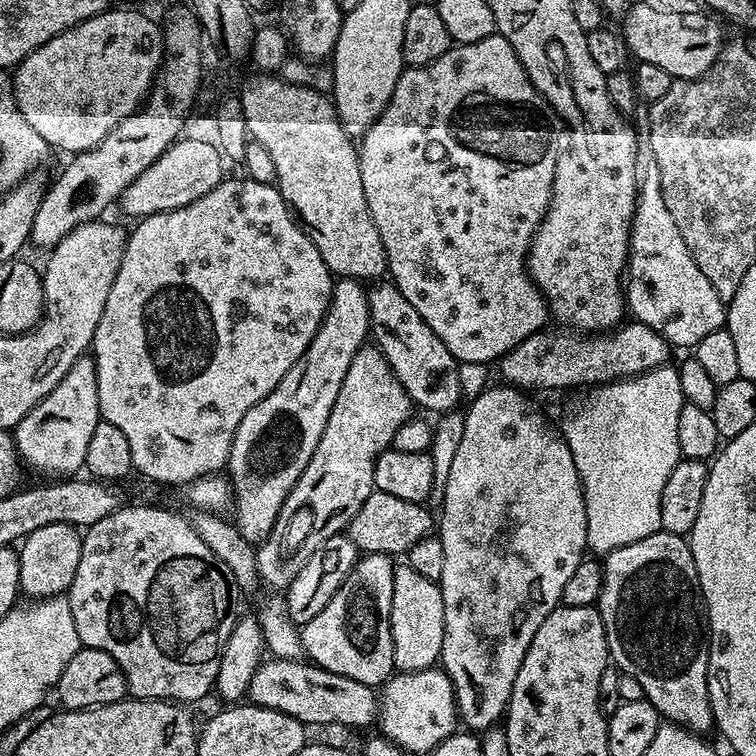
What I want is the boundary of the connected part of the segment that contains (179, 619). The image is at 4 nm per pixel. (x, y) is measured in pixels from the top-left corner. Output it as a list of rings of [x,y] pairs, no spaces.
[[[132,504],[127,506],[121,506],[116,509],[115,512],[111,512],[106,518],[102,518],[102,522],[94,522],[94,526],[90,526],[84,533],[80,542],[82,546],[82,554],[78,558],[78,570],[74,574],[74,582],[68,588],[66,597],[69,602],[70,611],[74,616],[75,629],[78,632],[78,638],[81,645],[86,648],[93,648],[94,650],[106,650],[106,654],[110,654],[110,658],[114,658],[118,662],[118,666],[122,670],[124,675],[124,686],[127,695],[133,700],[171,700],[173,702],[189,702],[188,700],[200,700],[207,692],[211,693],[216,686],[216,675],[219,670],[220,656],[223,654],[223,648],[227,644],[227,640],[231,636],[231,632],[234,630],[238,617],[241,615],[240,611],[240,599],[242,599],[242,593],[240,587],[236,585],[236,579],[234,574],[230,570],[230,566],[226,566],[226,562],[222,562],[218,558],[218,554],[214,554],[214,550],[210,550],[210,546],[206,546],[206,542],[202,542],[202,538],[198,538],[198,534],[193,530],[191,521],[185,516],[178,516],[174,512],[170,512],[166,508],[150,508],[146,504]]]

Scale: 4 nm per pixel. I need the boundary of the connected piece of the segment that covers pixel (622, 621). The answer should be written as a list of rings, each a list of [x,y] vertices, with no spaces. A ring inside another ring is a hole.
[[[663,530],[650,534],[650,538],[642,538],[638,542],[630,542],[630,546],[622,546],[618,550],[607,553],[602,560],[602,575],[600,577],[600,598],[598,601],[602,626],[606,630],[606,642],[611,663],[626,676],[638,678],[644,691],[644,699],[659,710],[661,717],[667,723],[678,724],[697,734],[711,733],[714,728],[712,707],[708,697],[708,622],[704,610],[704,595],[698,582],[698,570],[694,566],[692,547],[684,536],[675,536],[672,532]]]

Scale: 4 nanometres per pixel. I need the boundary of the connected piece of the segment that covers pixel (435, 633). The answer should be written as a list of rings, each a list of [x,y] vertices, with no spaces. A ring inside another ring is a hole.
[[[406,562],[394,567],[394,596],[390,598],[390,638],[394,642],[394,662],[396,672],[417,672],[433,667],[439,661],[442,650],[442,638],[446,630],[446,606],[442,602],[442,590],[439,583],[430,578],[422,578]]]

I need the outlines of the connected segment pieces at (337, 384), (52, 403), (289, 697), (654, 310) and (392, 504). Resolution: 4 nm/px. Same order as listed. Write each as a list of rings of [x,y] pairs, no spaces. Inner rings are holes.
[[[340,278],[333,283],[332,301],[318,326],[318,334],[306,346],[302,358],[286,370],[286,378],[262,398],[238,422],[238,430],[234,434],[234,442],[230,446],[228,463],[226,465],[226,479],[230,485],[230,504],[236,507],[234,523],[236,529],[247,540],[263,541],[271,532],[275,520],[290,494],[290,490],[298,482],[302,470],[310,462],[314,450],[318,450],[318,442],[322,438],[322,430],[326,430],[326,422],[330,422],[330,410],[334,410],[334,398],[338,398],[338,390],[342,390],[342,381],[346,378],[346,370],[350,370],[350,362],[354,362],[354,354],[365,347],[370,336],[368,323],[370,310],[368,309],[368,293],[365,285],[359,280]]]
[[[83,354],[62,380],[22,422],[14,429],[16,450],[21,461],[40,472],[49,472],[52,478],[68,478],[84,468],[86,449],[90,447],[90,437],[94,434],[94,426],[100,424],[100,403],[98,402],[98,386],[96,385],[96,362],[91,355]]]
[[[268,658],[261,663],[248,683],[247,699],[258,706],[290,714],[305,726],[312,724],[345,724],[348,728],[364,728],[378,720],[378,692],[371,684],[342,678],[303,659]]]
[[[641,163],[638,168],[638,195],[636,197],[636,214],[632,219],[632,241],[628,244],[628,263],[626,265],[626,308],[631,319],[638,324],[650,326],[650,330],[658,330],[662,338],[673,349],[695,349],[706,334],[714,334],[714,330],[725,327],[726,302],[710,286],[710,278],[698,270],[698,262],[690,254],[686,242],[682,242],[682,234],[678,226],[674,226],[674,218],[670,218],[670,210],[666,210],[666,202],[662,202],[660,175],[655,163]]]
[[[373,490],[370,498],[362,502],[362,510],[358,510],[358,514],[354,514],[354,518],[348,523],[346,535],[361,553],[377,552],[396,558],[399,557],[399,552],[400,555],[406,554],[410,546],[433,535],[434,516],[427,510],[429,511],[424,504],[406,502],[406,498],[394,498],[394,494]]]

